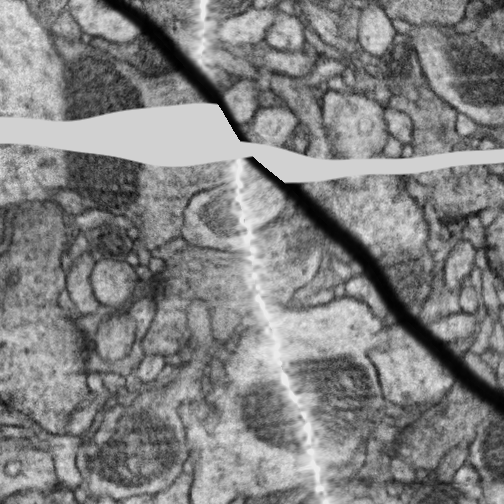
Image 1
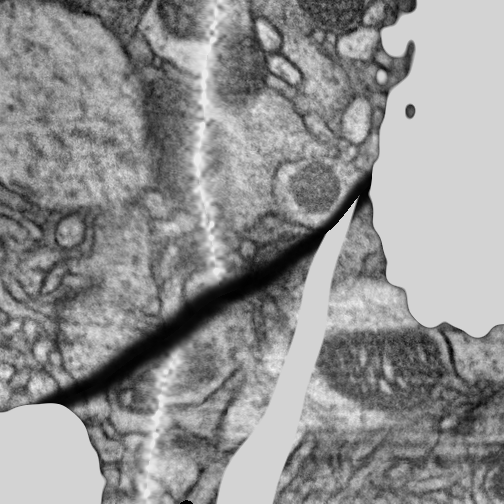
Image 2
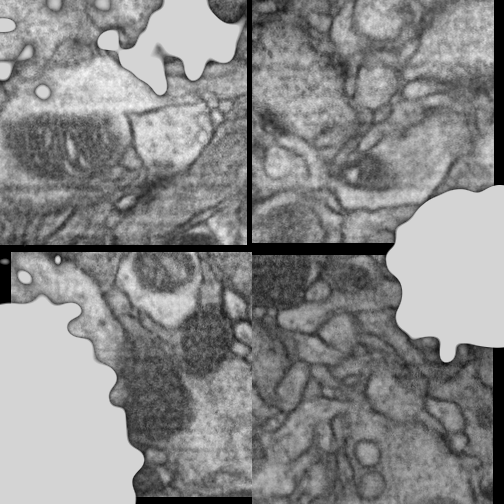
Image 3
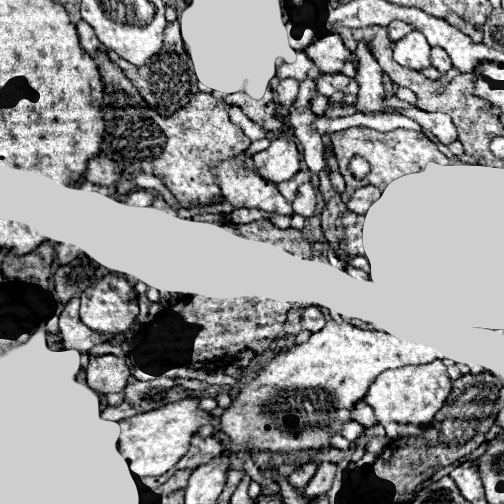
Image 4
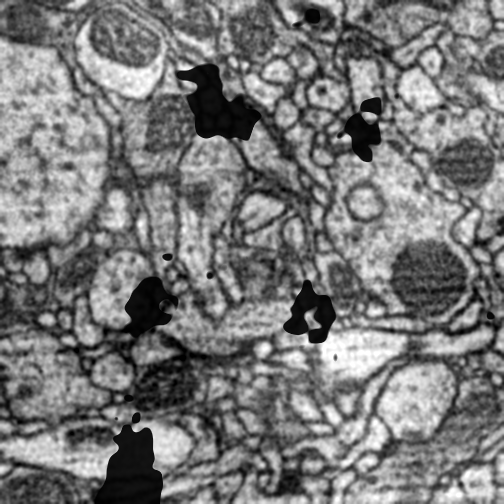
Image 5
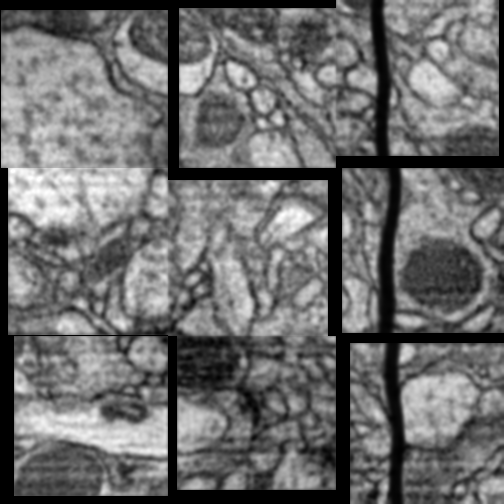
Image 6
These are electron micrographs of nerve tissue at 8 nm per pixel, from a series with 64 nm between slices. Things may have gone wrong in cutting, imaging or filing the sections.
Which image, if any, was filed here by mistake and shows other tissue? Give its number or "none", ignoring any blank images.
none

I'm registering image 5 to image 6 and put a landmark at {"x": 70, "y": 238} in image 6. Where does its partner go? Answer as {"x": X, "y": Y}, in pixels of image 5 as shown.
{"x": 35, "y": 256}

